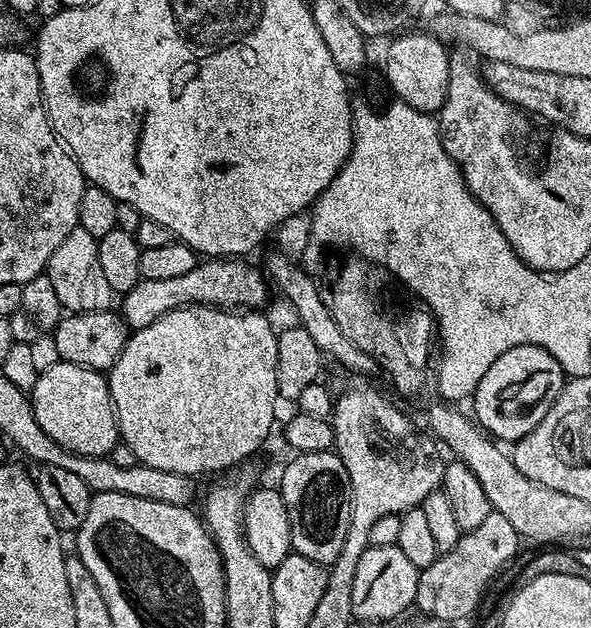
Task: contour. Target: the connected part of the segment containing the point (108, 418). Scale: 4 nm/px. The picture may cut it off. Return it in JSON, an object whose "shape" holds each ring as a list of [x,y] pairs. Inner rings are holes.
{"shape":[[[60,360],[40,373],[30,396],[38,427],[42,427],[54,443],[83,457],[107,457],[111,454],[120,428],[116,426],[116,408],[112,406],[108,378],[103,372]]]}

